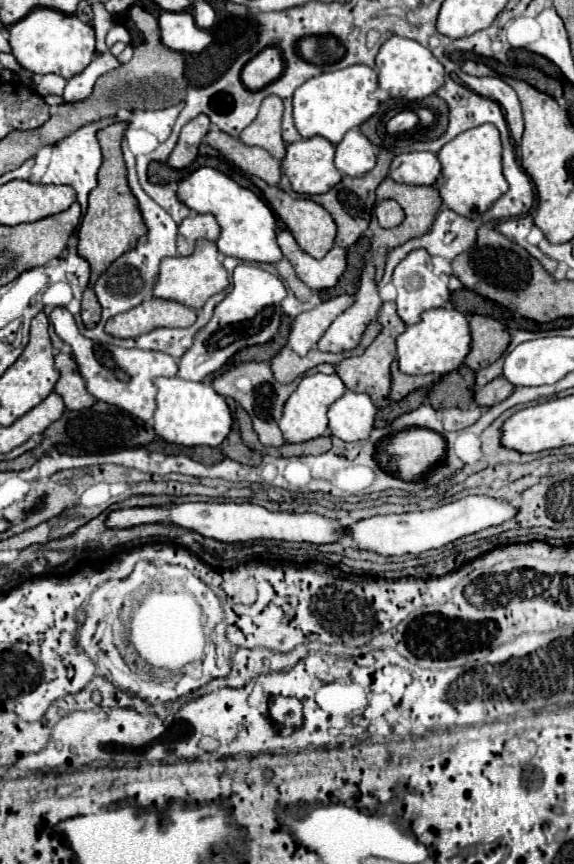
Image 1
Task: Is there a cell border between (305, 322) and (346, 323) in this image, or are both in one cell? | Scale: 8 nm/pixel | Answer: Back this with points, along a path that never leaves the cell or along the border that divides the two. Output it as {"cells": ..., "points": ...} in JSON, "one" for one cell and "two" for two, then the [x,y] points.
{"cells":"two","points":[[317,348],[320,339],[330,328],[334,319],[355,303],[354,293]]}

